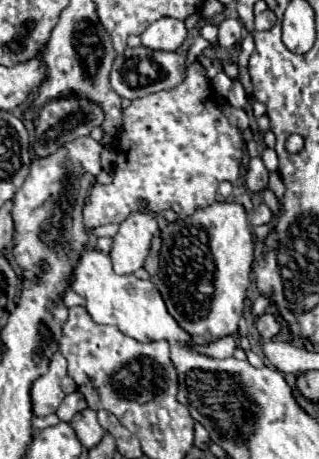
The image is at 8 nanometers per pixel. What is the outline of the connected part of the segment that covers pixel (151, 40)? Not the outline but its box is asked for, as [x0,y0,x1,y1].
[141,18,187,50]

